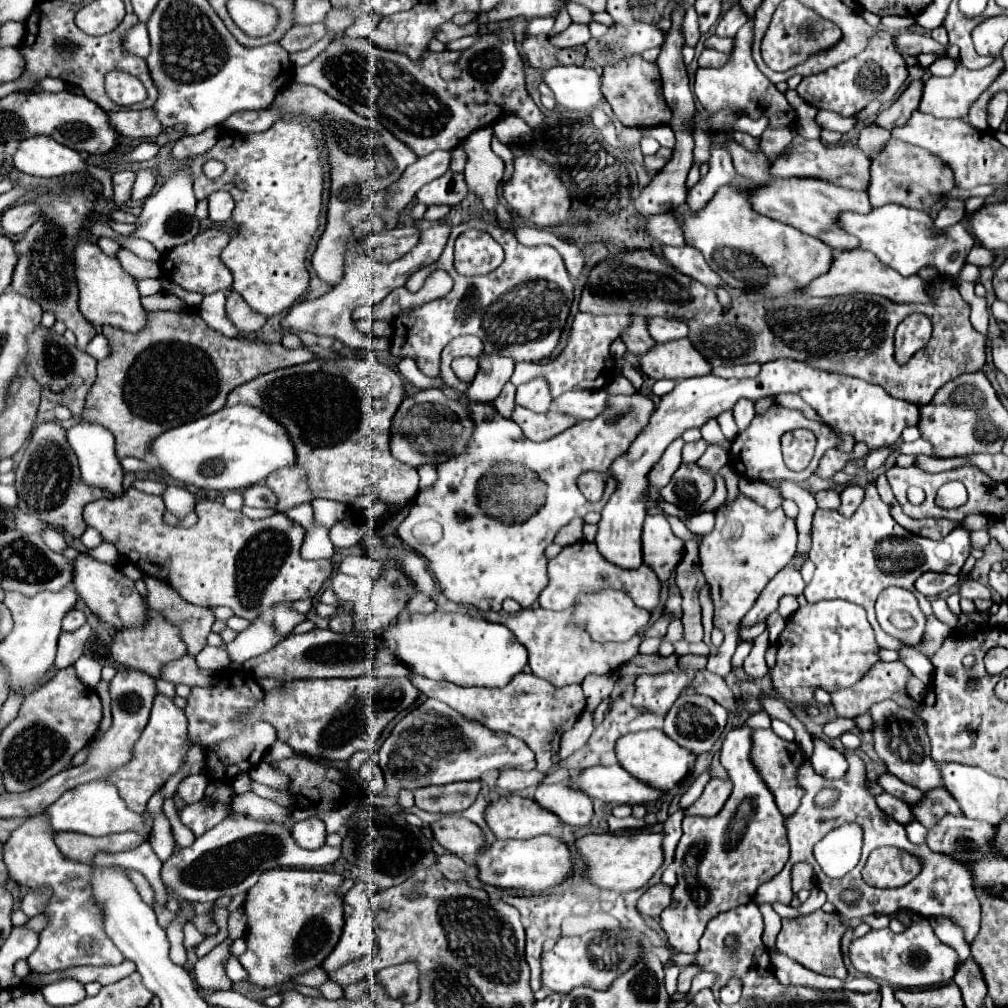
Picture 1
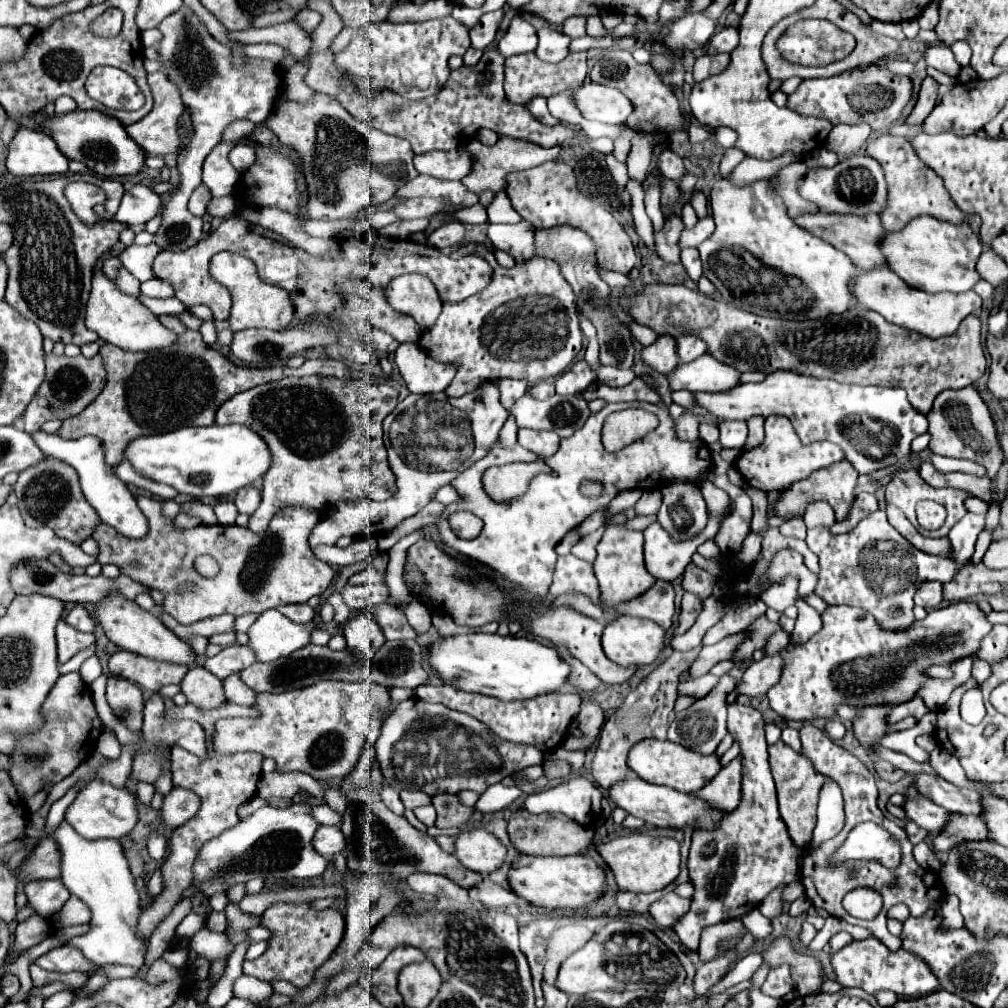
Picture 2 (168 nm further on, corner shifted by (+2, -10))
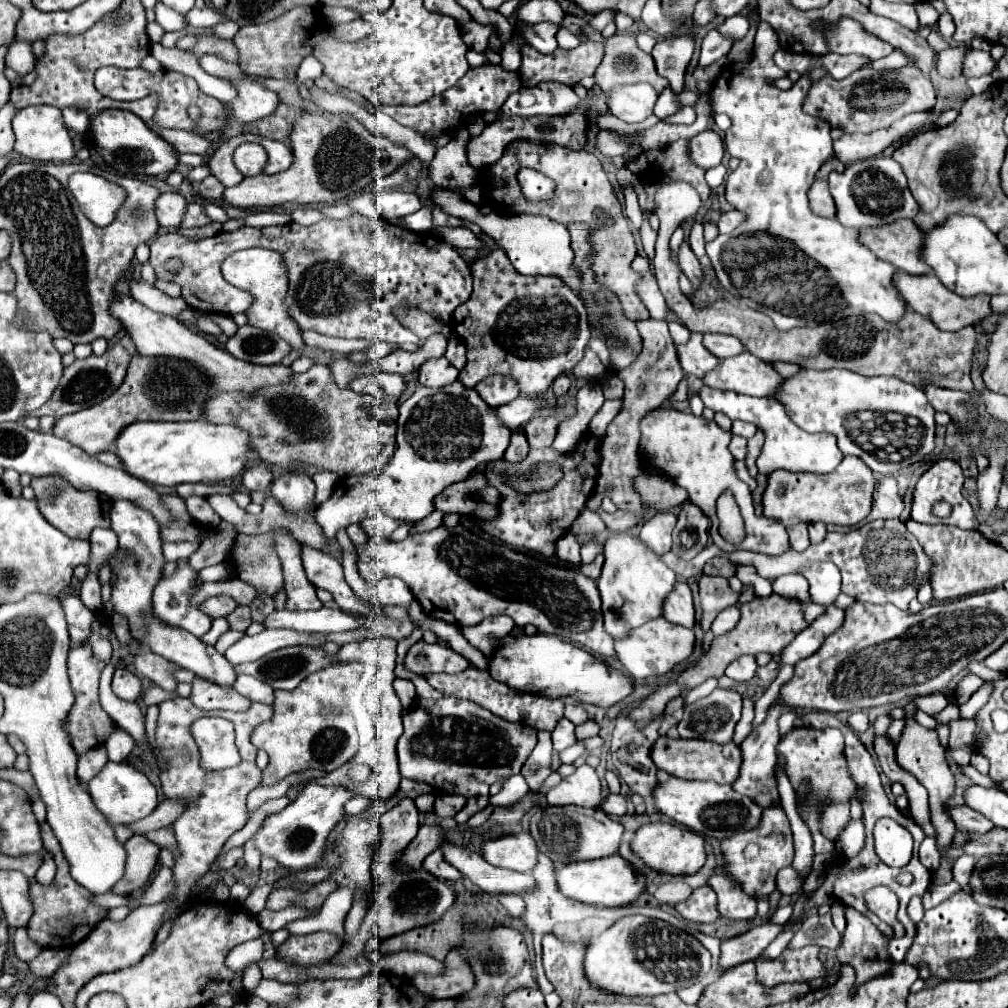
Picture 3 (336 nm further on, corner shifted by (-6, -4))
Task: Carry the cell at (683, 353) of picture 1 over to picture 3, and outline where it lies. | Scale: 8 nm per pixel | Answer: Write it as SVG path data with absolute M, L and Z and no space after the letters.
M741 353L739 357L723 359L723 363L707 373L703 381L715 389L729 389L753 397L773 397L785 377L781 377L771 363L761 361L751 353Z

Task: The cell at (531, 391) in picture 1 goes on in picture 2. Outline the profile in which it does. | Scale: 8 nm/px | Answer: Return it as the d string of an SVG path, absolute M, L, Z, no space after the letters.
M541 381L541 383L533 385L533 387L529 387L527 393L533 395L535 399L547 399L547 397L551 397L555 393L555 387L553 387L551 381Z

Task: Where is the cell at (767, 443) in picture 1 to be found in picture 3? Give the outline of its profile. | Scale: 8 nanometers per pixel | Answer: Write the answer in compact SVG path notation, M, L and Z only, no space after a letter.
M703 387L699 391L705 407L713 411L721 411L734 420L751 421L765 433L765 445L761 449L761 455L757 459L759 473L769 475L775 469L787 469L787 471L811 471L811 473L831 473L837 469L837 465L843 459L843 453L837 447L837 437L831 433L807 433L801 427L797 427L791 417L787 415L785 407L777 399L759 399L749 395L739 395L731 391L711 389Z

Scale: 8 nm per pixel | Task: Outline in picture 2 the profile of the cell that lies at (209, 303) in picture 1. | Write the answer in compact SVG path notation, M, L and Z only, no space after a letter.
M205 321L203 325L201 325L201 335L203 335L203 341L207 343L207 345L213 345L213 343L217 343L217 331L215 331L215 325L213 325L213 321Z

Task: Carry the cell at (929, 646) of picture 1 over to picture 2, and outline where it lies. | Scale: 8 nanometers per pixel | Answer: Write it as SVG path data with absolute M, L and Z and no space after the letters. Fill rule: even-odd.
M883 509L867 515L857 523L857 527L843 535L833 535L827 527L815 527L807 531L805 543L819 557L819 581L815 587L815 595L819 595L827 605L851 605L869 611L879 627L885 631L903 631L909 629L915 621L913 617L913 593L925 581L941 581L949 583L973 555L977 535L983 531L985 515L967 513L949 533L951 537L951 555L949 557L933 557L911 543L907 543L887 521ZM881 541L889 541L889 549L879 547ZM897 605L901 607L899 617L891 617L889 609Z

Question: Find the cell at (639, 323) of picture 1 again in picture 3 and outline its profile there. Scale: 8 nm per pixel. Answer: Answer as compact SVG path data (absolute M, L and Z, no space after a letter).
M691 333L687 345L677 345L677 353L683 371L699 379L703 379L721 363L721 359L717 359L713 353L707 353L707 349L703 347L703 333Z

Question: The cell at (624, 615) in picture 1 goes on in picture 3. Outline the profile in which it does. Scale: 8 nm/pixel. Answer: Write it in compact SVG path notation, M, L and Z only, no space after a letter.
M657 617L655 621L647 621L643 627L635 629L635 633L631 633L631 637L627 637L623 641L615 641L617 657L625 665L625 669L631 673L633 679L661 677L665 673L671 673L679 663L685 663L693 655L693 649L695 649L693 629L669 623L663 617Z

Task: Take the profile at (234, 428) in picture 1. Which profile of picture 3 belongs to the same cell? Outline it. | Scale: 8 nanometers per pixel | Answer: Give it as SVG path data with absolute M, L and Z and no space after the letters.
M135 421L121 429L115 439L115 455L123 461L123 469L137 479L153 485L179 485L179 483L221 483L245 471L247 459L247 433L233 425L213 425L207 421Z

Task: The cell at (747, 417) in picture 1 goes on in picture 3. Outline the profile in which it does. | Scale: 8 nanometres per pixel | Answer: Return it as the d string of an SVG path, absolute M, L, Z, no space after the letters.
M733 421L733 427L731 427L733 435L739 435L739 437L745 437L745 439L751 439L755 435L755 425L751 423L745 423L745 421Z

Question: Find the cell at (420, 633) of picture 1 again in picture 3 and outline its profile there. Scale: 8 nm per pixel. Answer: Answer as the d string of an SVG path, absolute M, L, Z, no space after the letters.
M555 635L507 637L489 659L489 673L495 681L503 681L513 689L539 693L551 699L575 697L577 701L599 707L611 707L633 693L633 679L625 677L619 669L609 671L601 657L595 657L577 645L565 643Z

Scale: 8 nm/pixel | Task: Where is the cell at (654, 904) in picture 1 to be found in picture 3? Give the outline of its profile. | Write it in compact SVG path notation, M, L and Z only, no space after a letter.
M703 885L693 891L693 895L687 901L681 901L675 905L681 917L687 921L697 921L697 923L713 923L719 919L717 911L717 895L709 885Z

